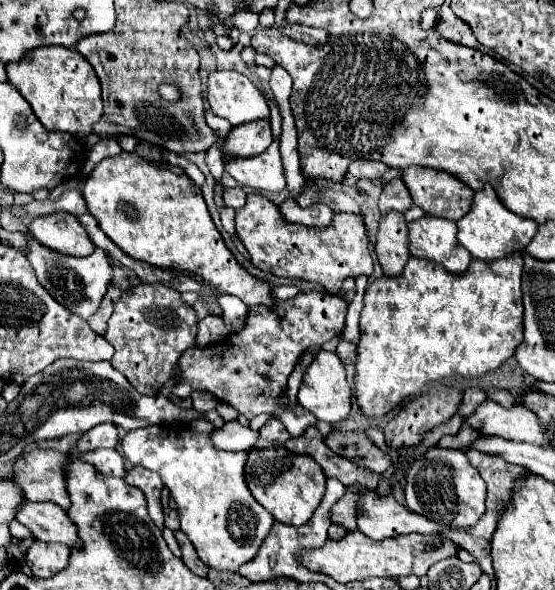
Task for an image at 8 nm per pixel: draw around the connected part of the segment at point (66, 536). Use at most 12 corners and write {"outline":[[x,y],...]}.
{"outline":[[23,501],[19,523],[45,543],[79,545],[77,527],[55,503]]}

